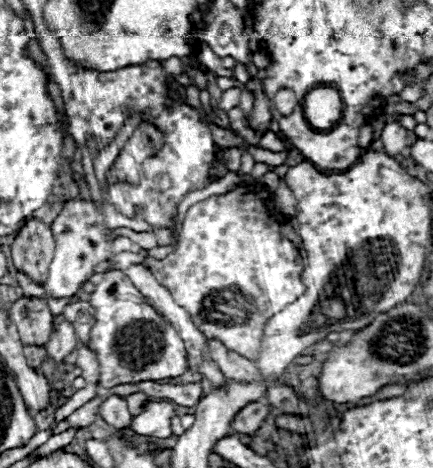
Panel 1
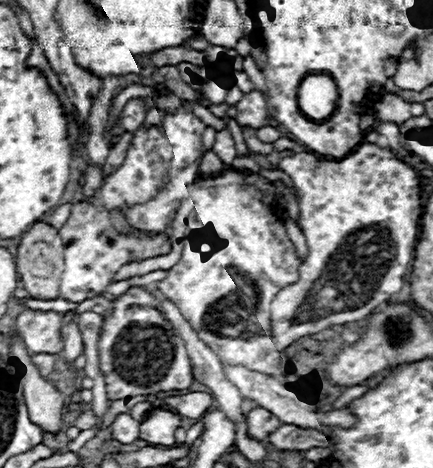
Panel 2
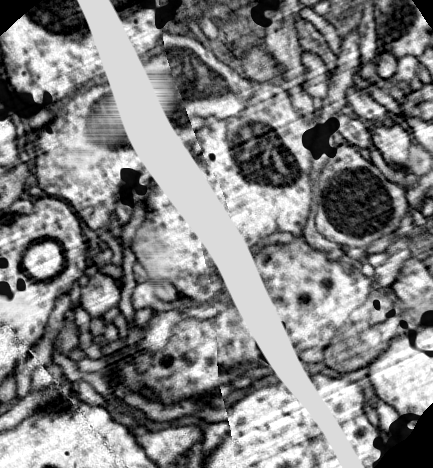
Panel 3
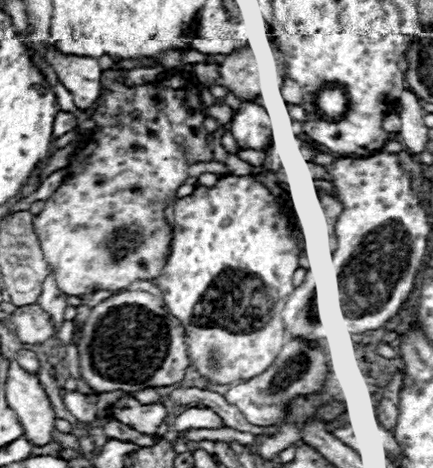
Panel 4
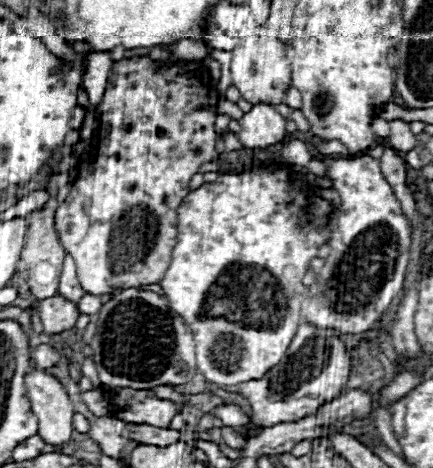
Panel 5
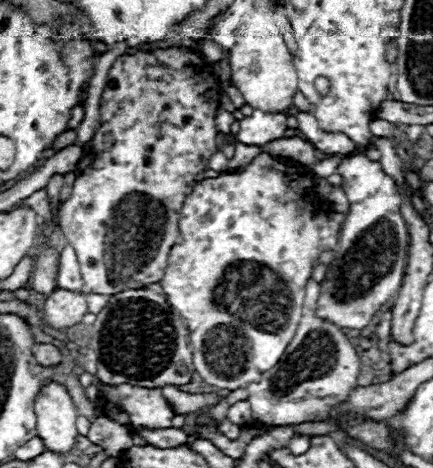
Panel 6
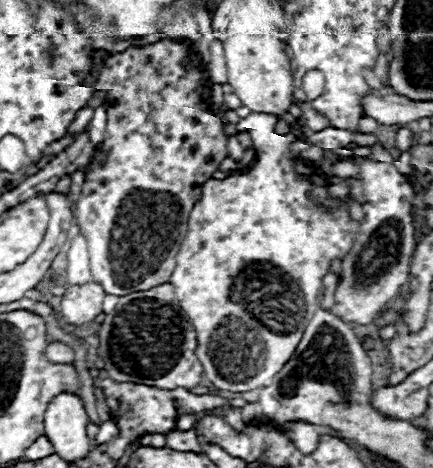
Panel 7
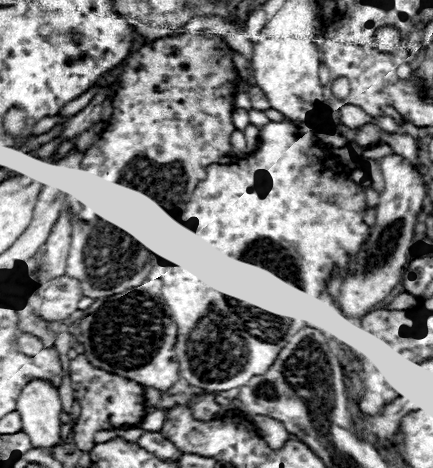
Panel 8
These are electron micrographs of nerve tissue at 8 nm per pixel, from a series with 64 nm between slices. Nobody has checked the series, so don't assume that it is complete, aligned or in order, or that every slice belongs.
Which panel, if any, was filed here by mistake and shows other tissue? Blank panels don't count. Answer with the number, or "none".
none

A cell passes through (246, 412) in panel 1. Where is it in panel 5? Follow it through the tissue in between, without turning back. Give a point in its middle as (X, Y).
(317, 367)

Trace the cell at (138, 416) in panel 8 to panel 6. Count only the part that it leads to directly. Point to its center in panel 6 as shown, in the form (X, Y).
(138, 408)

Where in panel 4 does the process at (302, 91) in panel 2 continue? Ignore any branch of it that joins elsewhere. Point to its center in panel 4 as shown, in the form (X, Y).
(332, 102)

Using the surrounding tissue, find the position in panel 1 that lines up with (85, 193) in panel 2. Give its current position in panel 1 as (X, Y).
(80, 183)

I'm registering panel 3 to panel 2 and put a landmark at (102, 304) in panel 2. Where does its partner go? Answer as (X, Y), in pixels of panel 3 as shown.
(355, 261)

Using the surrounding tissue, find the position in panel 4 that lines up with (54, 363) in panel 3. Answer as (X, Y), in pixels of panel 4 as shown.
(228, 49)

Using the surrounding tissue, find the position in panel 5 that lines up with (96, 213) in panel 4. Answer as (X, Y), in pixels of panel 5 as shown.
(110, 209)

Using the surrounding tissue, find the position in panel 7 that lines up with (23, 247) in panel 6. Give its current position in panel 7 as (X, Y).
(31, 249)

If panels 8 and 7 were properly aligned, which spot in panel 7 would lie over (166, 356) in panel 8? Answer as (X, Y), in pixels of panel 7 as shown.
(188, 358)

